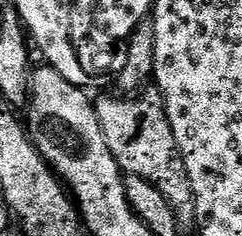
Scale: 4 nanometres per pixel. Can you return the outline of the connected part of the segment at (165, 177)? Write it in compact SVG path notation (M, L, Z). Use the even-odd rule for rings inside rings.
M146 89L137 97L118 98L122 99L102 99L96 103L100 129L108 141L112 157L116 157L118 168L127 176L152 184L175 212L193 212L192 181L188 177L182 154L178 152L176 137L172 133L161 94L157 90ZM138 97L139 99L134 99Z

